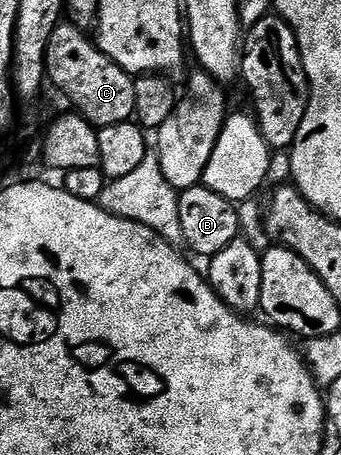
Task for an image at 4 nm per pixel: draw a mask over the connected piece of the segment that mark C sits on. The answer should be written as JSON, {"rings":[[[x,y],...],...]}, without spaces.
{"rings":[[[60,22],[49,38],[47,51],[47,74],[50,83],[55,83],[75,103],[74,111],[83,116],[96,129],[131,120],[135,114],[135,80],[130,72],[121,70],[99,49],[86,31],[70,22]]]}

